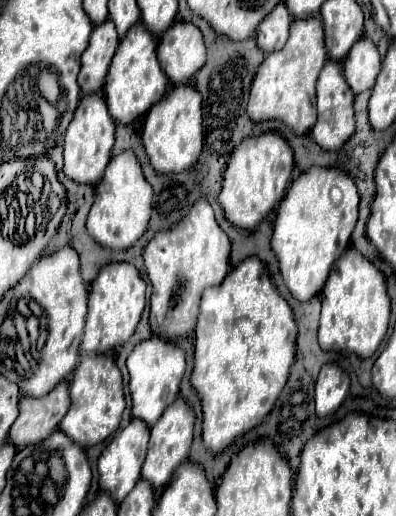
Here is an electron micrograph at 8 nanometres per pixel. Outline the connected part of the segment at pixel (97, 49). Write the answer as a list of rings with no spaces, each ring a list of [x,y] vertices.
[[[107,20],[93,30],[89,46],[81,56],[79,86],[83,94],[97,94],[103,90],[105,74],[109,70],[117,46],[119,46],[119,36],[115,32],[113,22]]]

